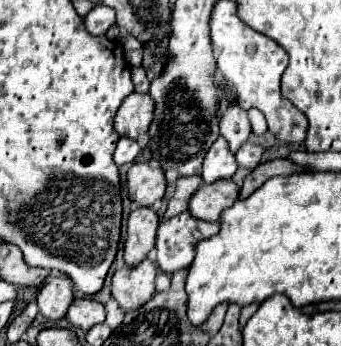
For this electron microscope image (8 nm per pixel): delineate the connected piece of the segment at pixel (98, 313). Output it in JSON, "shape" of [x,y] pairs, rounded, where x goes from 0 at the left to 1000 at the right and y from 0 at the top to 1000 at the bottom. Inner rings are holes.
{"shape":[[[220,861],[214,884],[202,884],[196,925],[226,948],[261,954],[279,936],[296,936],[308,925],[308,890],[302,890],[302,879],[267,867],[267,861]]]}

